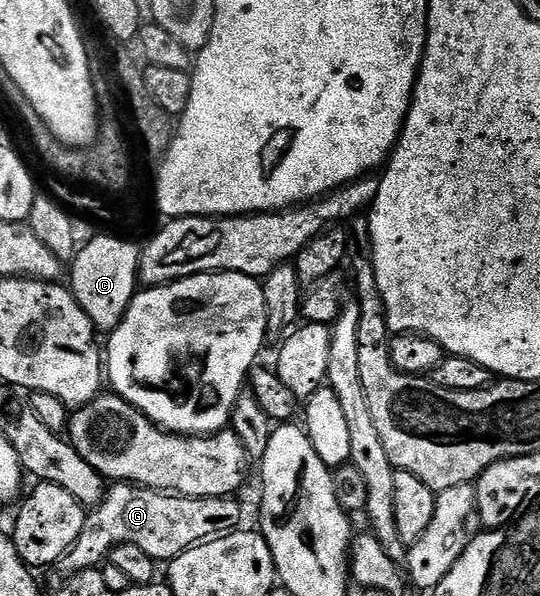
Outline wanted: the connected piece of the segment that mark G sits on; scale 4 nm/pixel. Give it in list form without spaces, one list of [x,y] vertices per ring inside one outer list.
[[[114,482],[105,492],[105,500],[86,514],[83,533],[79,533],[75,545],[61,559],[60,570],[76,573],[96,568],[108,560],[115,545],[124,543],[139,545],[143,553],[158,561],[178,559],[198,543],[238,530],[242,523],[241,507],[237,501],[233,497],[187,497],[153,491],[136,483]]]

